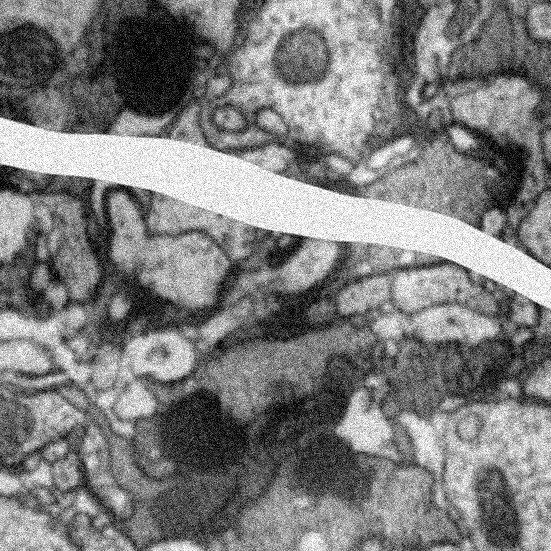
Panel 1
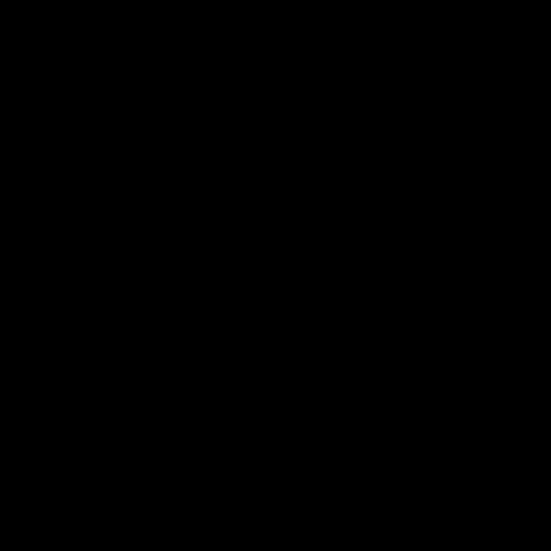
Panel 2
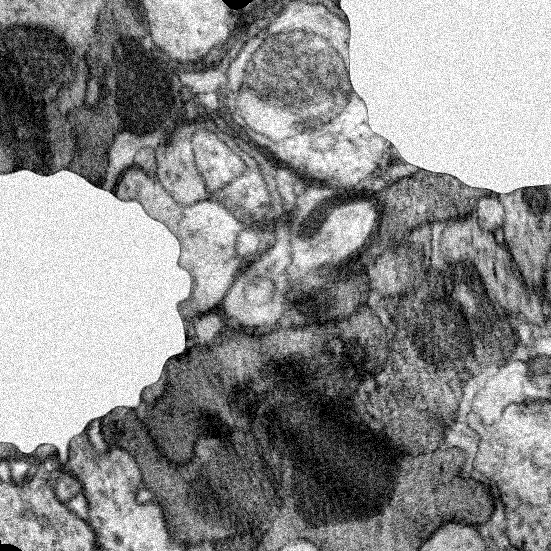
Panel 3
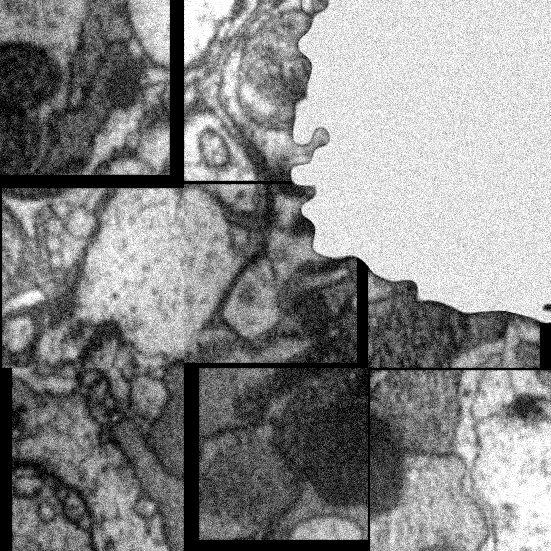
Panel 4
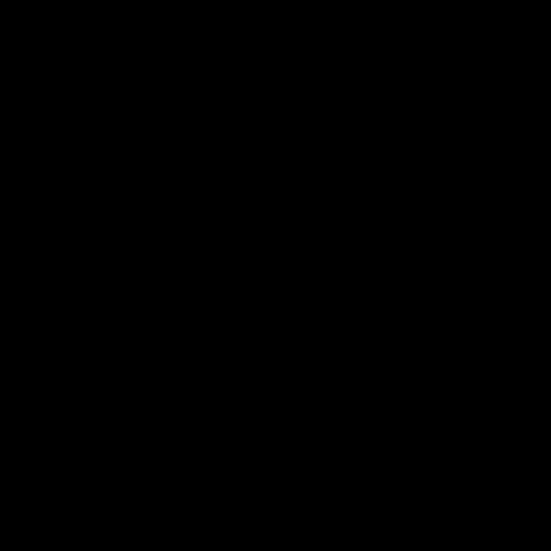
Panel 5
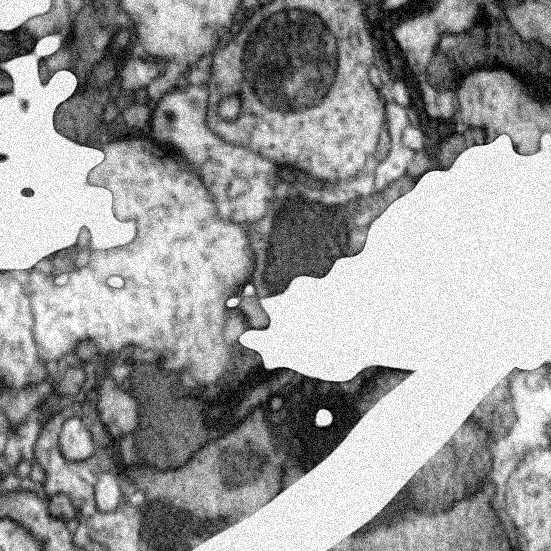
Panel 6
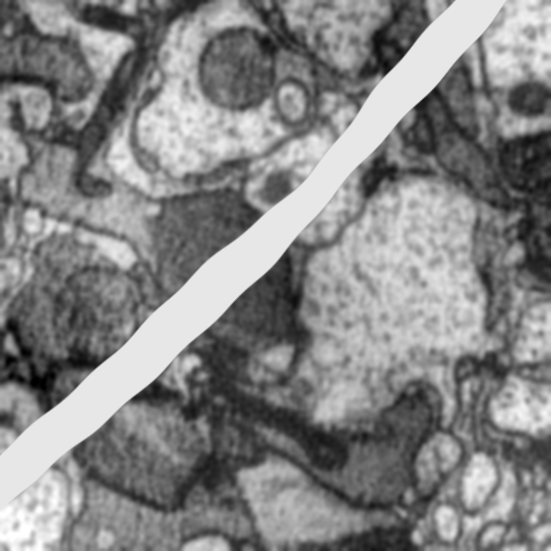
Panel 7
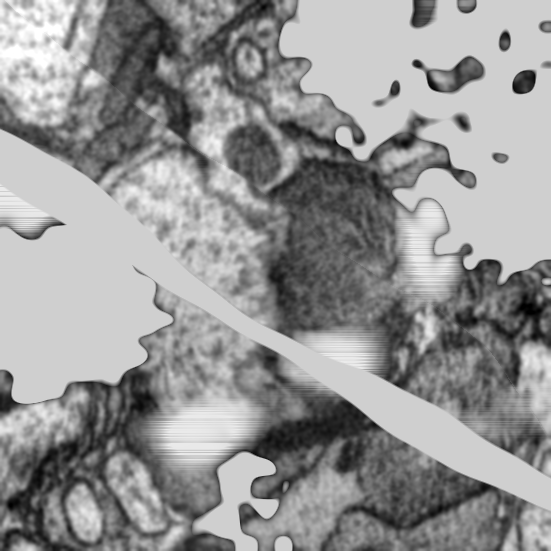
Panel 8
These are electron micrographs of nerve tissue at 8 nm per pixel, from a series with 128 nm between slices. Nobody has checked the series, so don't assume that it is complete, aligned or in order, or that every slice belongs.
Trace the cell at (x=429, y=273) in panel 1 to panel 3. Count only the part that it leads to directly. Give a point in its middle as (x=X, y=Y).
(x=498, y=273)

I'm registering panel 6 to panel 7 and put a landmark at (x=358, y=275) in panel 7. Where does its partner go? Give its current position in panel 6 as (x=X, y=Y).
(x=193, y=246)

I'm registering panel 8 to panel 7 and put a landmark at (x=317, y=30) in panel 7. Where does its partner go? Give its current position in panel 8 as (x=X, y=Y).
(x=225, y=0)

